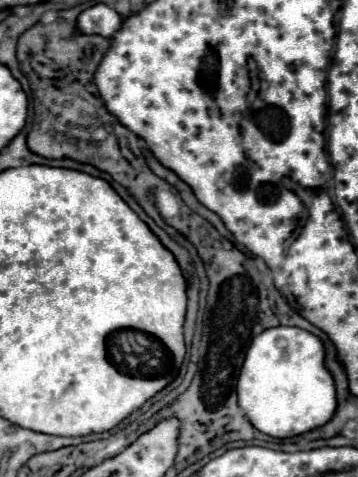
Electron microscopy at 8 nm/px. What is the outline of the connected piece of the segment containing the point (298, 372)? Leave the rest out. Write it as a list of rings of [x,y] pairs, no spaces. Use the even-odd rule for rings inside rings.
[[[268,328],[252,340],[240,378],[238,402],[252,426],[274,438],[290,438],[324,426],[336,412],[336,386],[324,364],[324,344],[308,330]]]

